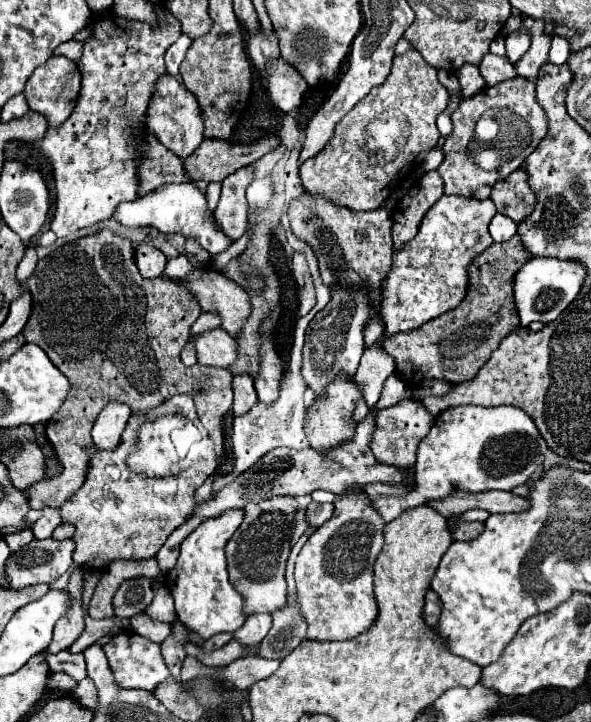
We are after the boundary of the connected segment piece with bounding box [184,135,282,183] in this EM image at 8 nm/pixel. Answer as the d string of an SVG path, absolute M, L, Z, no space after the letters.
M278 135L262 137L254 143L228 143L220 139L204 139L202 145L186 157L184 169L188 177L198 181L224 181L230 173L246 167L248 163L264 157L266 153L274 151L282 139Z

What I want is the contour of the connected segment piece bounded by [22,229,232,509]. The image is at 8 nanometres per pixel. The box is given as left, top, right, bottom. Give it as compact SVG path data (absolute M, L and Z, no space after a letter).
M100 229L100 231L92 233L92 235L80 237L78 241L66 243L66 245L54 249L48 257L40 259L36 271L32 273L32 277L30 277L24 285L26 285L26 287L30 289L30 293L32 293L34 307L32 307L32 315L30 315L28 323L26 323L26 327L22 329L22 335L24 335L26 343L36 343L38 347L42 347L42 349L46 351L46 355L50 357L50 361L52 361L52 363L66 375L66 379L70 381L70 393L68 393L66 401L64 401L62 407L58 409L58 415L54 415L54 417L48 421L48 425L46 425L46 437L48 437L48 441L52 443L52 447L54 447L54 451L56 451L56 455L58 455L58 461L62 463L62 473L56 475L56 477L50 479L50 481L38 481L38 483L34 483L34 487L28 487L28 489L24 491L26 497L28 497L30 509L42 509L42 507L46 507L46 505L50 505L50 507L60 507L70 495L74 495L74 491L80 489L80 485L84 483L88 459L90 459L90 457L94 455L94 451L96 451L96 447L94 447L94 443L92 443L92 435L90 435L92 421L98 417L98 413L100 413L100 411L104 409L104 405L110 403L110 401L126 403L126 405L132 407L132 411L146 411L148 407L156 407L156 405L160 405L162 401L166 401L166 399L172 397L172 395L180 395L180 393L190 395L190 397L194 397L194 403L196 403L196 409L198 409L198 417L200 417L204 429L210 431L210 437L212 437L212 441L214 441L214 445L216 445L218 457L222 457L222 417L224 417L224 415L230 411L230 407L232 407L232 373L230 373L228 369L208 367L200 363L186 367L186 365L180 361L180 351L184 349L184 345L186 345L186 341L188 341L190 327L192 327L192 323L194 323L194 321L198 319L198 315L200 315L198 301L196 301L194 295L188 293L182 285L178 285L178 283L174 283L174 281L170 281L170 279L158 277L158 279L154 279L152 283L150 283L148 279L144 279L144 277L138 273L138 267L136 267L136 263L134 263L134 247L132 247L132 241L130 241L130 239L120 237L118 233L114 233L114 231L110 231L110 229Z

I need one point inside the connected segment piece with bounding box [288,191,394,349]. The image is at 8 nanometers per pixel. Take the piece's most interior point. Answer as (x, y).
(352, 248)

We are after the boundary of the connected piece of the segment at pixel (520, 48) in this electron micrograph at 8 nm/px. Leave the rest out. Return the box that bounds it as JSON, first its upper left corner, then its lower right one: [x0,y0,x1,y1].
[505,29,530,63]

